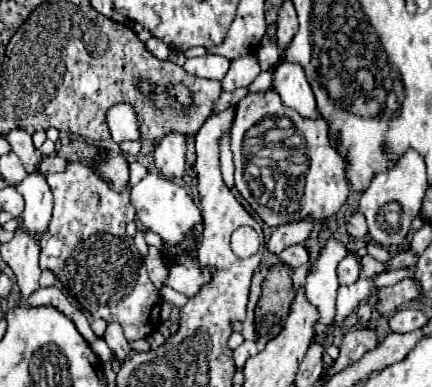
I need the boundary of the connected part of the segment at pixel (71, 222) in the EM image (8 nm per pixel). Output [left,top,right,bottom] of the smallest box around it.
[40,161,160,341]

